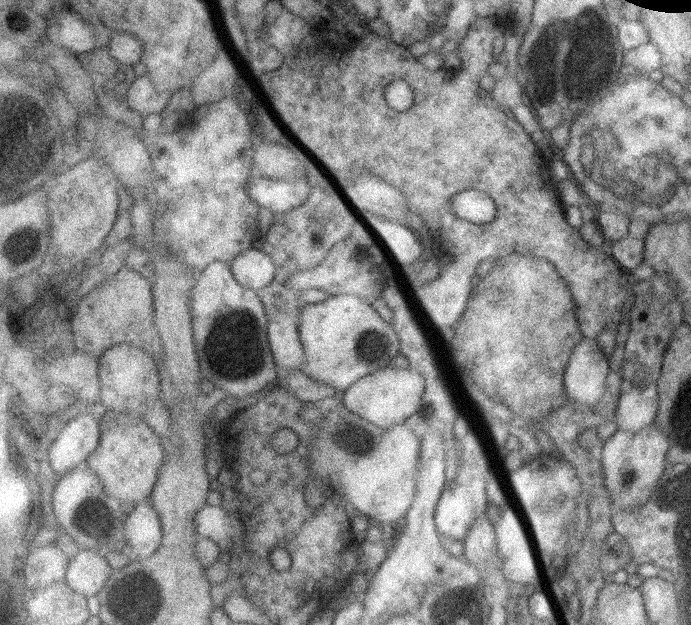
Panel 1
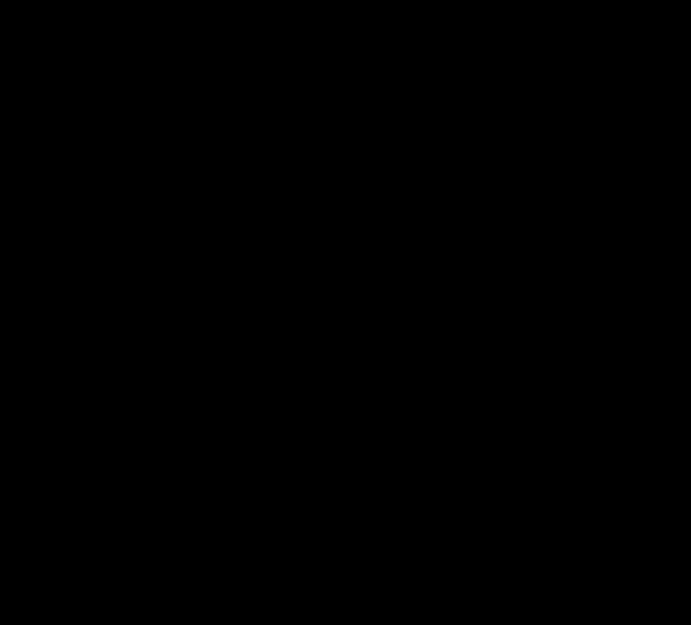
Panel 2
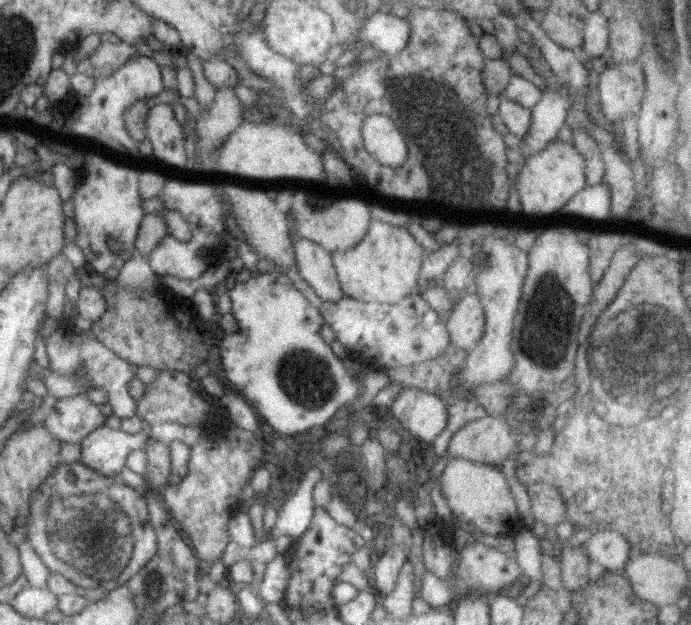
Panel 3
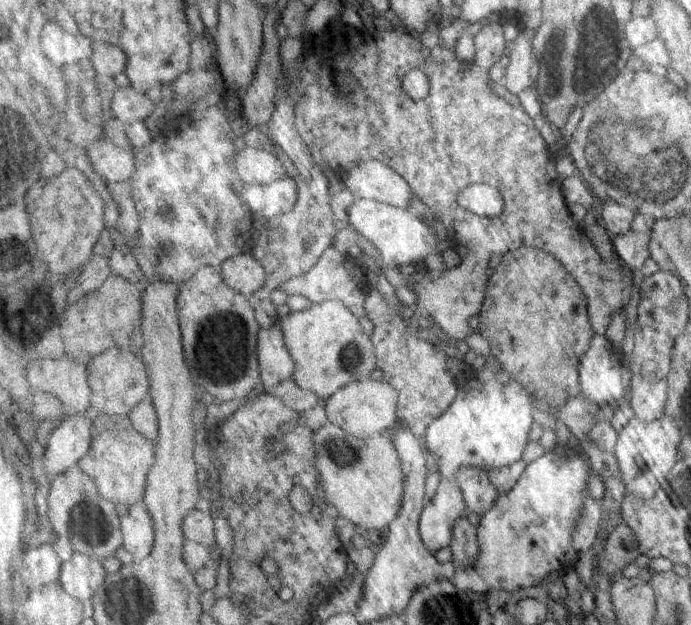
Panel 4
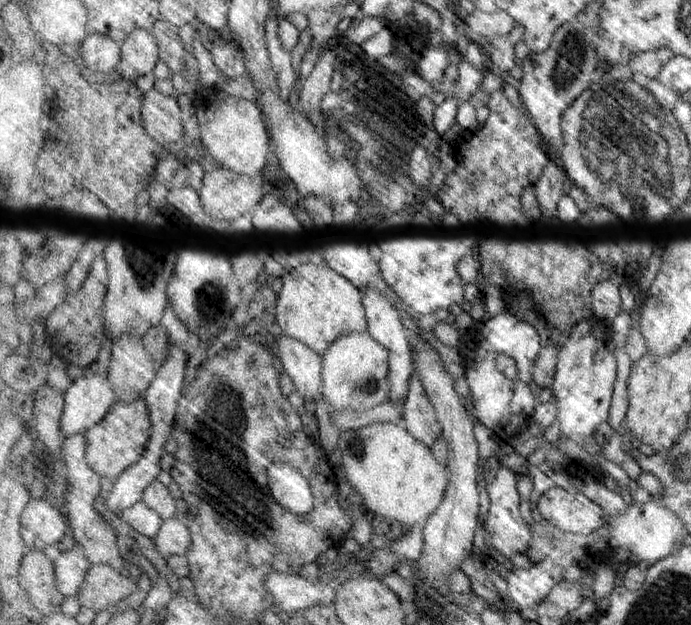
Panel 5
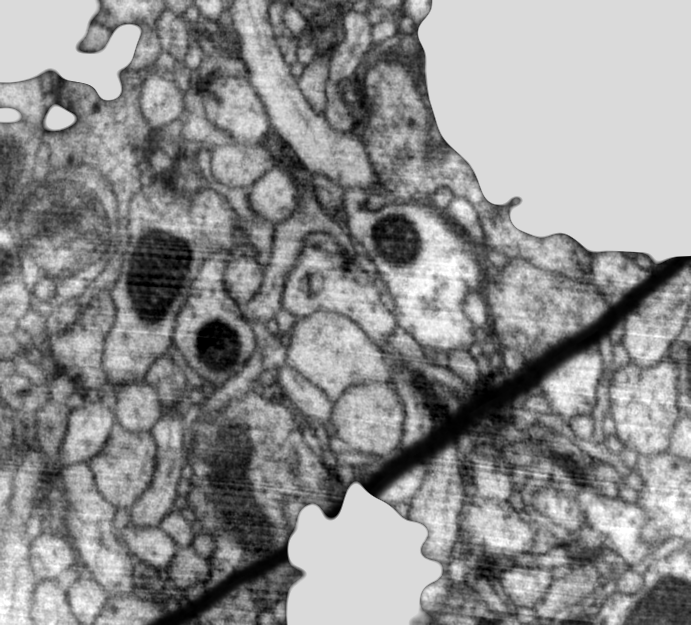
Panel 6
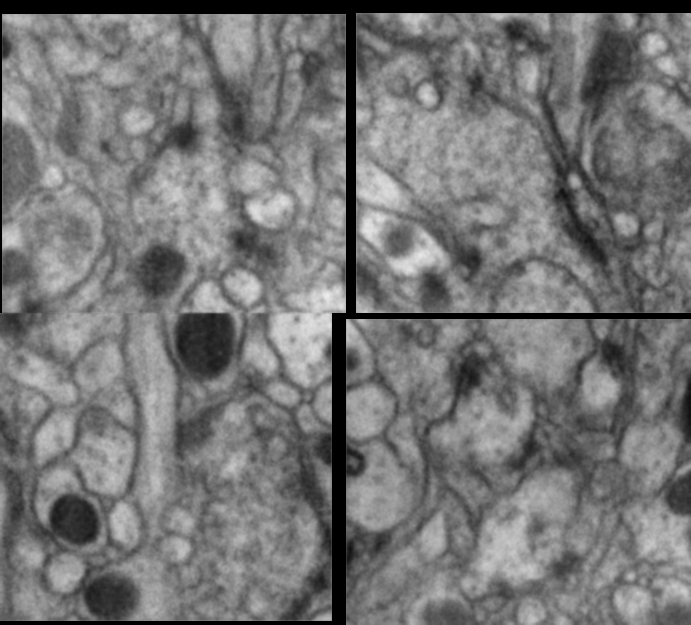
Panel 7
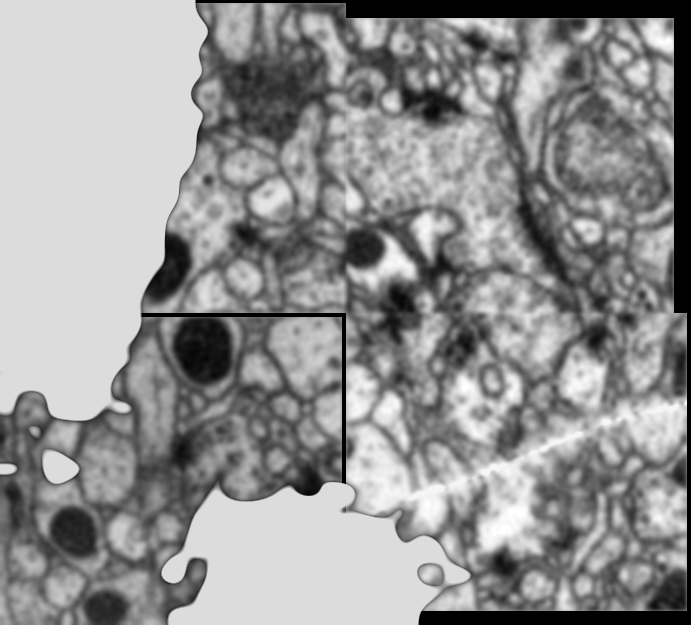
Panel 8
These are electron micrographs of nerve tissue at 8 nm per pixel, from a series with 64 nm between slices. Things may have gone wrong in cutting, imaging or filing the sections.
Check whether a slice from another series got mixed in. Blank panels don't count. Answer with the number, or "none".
none

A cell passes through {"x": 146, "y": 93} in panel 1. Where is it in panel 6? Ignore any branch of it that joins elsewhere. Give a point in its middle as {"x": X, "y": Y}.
{"x": 162, "y": 101}

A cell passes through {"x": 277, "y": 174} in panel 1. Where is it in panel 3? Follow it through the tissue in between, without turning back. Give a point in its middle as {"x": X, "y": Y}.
{"x": 488, "y": 439}

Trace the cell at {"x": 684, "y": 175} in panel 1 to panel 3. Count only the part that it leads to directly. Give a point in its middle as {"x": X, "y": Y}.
{"x": 96, "y": 531}

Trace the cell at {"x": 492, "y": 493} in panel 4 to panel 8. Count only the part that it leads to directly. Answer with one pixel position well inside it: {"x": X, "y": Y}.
{"x": 442, "y": 458}

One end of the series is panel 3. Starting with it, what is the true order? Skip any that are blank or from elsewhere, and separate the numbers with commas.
3, 5, 6, 8, 7, 4, 1

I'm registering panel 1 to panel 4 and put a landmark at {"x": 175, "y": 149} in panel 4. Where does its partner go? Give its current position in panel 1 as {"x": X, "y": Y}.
{"x": 189, "y": 141}

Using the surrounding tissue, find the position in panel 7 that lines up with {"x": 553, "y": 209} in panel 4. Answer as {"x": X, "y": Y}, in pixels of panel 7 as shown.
{"x": 563, "y": 221}

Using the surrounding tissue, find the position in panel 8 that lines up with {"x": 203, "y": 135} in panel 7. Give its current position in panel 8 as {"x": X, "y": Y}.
{"x": 207, "y": 128}

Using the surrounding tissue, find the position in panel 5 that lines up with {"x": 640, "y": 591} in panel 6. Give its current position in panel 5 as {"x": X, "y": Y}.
{"x": 643, "y": 590}

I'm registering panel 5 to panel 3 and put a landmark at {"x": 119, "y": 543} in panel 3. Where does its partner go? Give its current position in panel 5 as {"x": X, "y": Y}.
{"x": 594, "y": 123}

